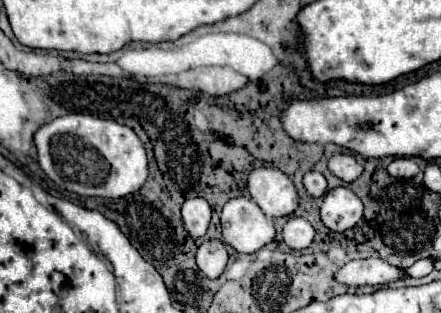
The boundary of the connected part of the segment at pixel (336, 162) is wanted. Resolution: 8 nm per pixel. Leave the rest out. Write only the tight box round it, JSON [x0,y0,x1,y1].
[329,154,363,182]

